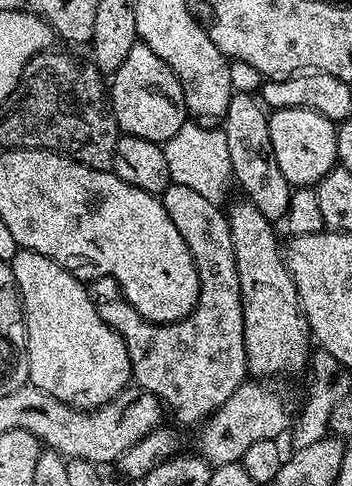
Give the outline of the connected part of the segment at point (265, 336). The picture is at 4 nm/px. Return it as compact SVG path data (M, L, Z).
M239 199L232 206L227 206L226 216L230 235L234 243L234 259L238 267L238 283L242 295L242 315L244 316L244 342L246 343L246 359L248 360L248 372L253 378L268 379L264 377L276 377L279 373L305 372L310 361L310 334L308 320L300 306L300 296L294 287L294 279L288 270L288 264L284 261L282 241L276 238L273 222L258 211L247 199Z

